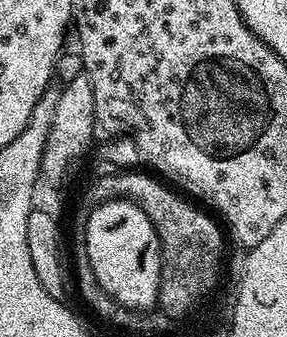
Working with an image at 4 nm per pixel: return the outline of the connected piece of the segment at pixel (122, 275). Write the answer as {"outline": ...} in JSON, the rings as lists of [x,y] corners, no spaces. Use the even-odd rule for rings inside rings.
{"outline":[[[128,199],[106,200],[98,205],[90,213],[85,225],[85,245],[86,253],[90,257],[90,269],[94,269],[94,277],[98,277],[98,285],[115,303],[120,303],[133,313],[144,313],[147,307],[155,308],[160,297],[160,242],[156,236],[154,225],[150,221],[150,217],[146,217],[146,213],[142,213],[142,209],[138,209],[138,205],[134,205]]]}

